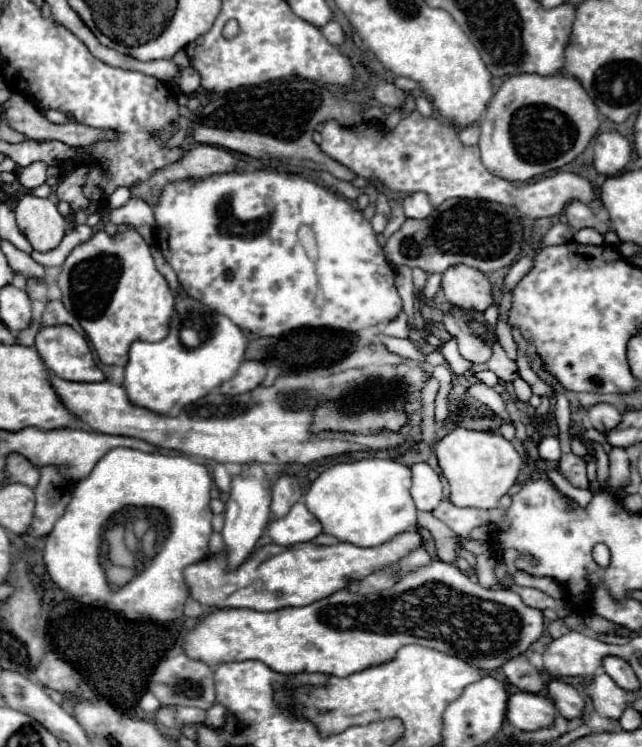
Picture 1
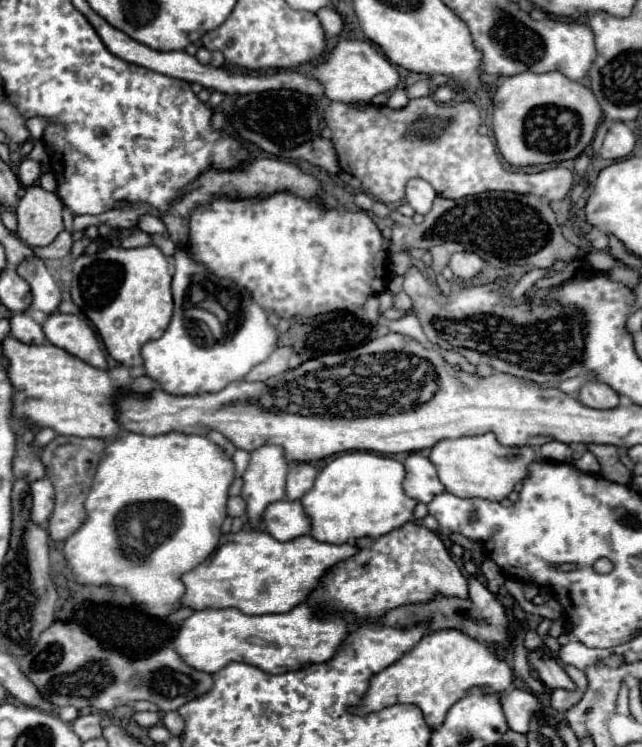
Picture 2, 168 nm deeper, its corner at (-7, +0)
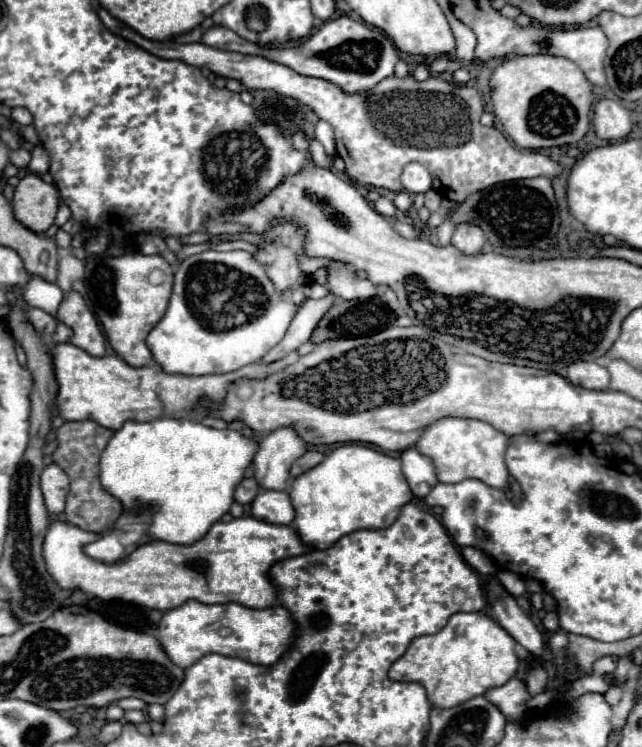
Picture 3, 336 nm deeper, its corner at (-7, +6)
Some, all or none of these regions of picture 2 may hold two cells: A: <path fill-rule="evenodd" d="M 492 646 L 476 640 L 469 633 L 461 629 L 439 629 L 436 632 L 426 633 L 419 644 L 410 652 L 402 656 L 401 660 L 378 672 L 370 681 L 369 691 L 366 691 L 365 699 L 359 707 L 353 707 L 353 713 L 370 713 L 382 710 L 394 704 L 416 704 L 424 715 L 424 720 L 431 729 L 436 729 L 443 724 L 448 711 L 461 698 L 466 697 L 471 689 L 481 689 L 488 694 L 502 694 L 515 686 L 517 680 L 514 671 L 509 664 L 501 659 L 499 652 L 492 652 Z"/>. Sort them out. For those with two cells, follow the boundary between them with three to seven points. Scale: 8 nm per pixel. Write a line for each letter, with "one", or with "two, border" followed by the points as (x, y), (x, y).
A: one

